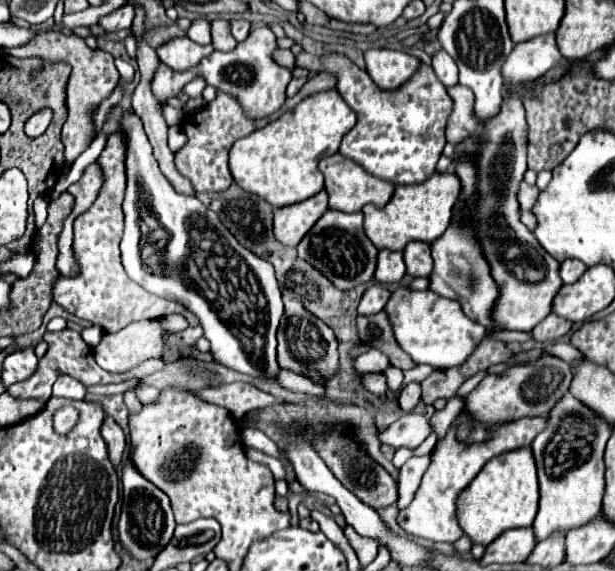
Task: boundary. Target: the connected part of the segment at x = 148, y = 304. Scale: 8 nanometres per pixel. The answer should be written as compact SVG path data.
M115 132L107 138L107 144L97 160L103 184L93 206L75 220L75 256L79 262L79 274L75 278L59 278L53 288L53 300L61 304L67 312L77 318L99 324L105 332L117 332L133 320L143 318L161 318L173 312L183 314L189 320L189 326L197 326L199 318L183 308L183 304L159 298L149 294L139 284L135 284L123 270L121 264L121 232L123 232L123 192L125 192L125 144L121 132Z

